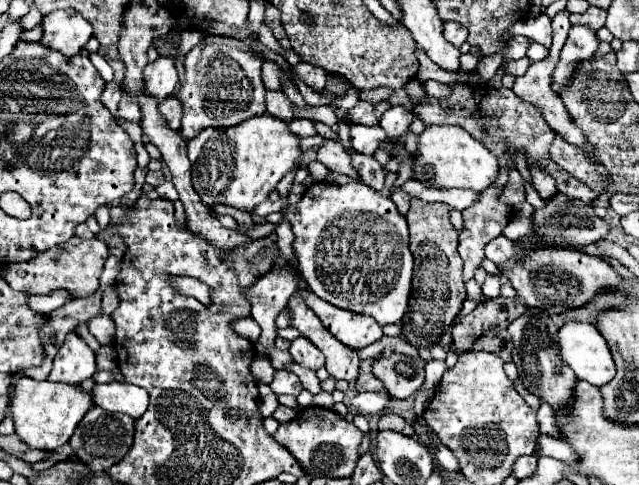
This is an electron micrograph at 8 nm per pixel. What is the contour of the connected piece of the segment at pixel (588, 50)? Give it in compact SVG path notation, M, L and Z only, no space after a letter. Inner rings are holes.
M572 25L568 39L564 43L564 49L560 53L558 67L552 75L552 89L558 93L570 79L574 67L578 61L588 59L596 53L600 45L600 39L596 37L596 31L588 25Z

